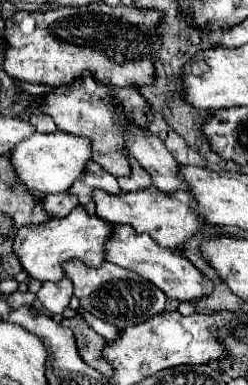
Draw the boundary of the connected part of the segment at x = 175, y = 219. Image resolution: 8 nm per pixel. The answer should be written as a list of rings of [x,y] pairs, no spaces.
[[[147,187],[131,193],[111,195],[107,191],[93,191],[93,201],[97,209],[97,217],[109,223],[125,223],[131,225],[137,233],[149,233],[149,237],[167,249],[179,249],[185,239],[201,229],[205,223],[195,215],[195,201],[187,191],[175,191],[175,195],[163,193],[157,187]]]

